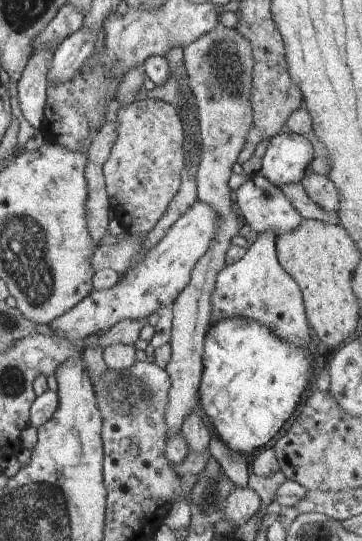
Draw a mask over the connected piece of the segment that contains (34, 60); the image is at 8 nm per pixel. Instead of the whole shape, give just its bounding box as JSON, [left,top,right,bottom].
[18,45,53,130]

